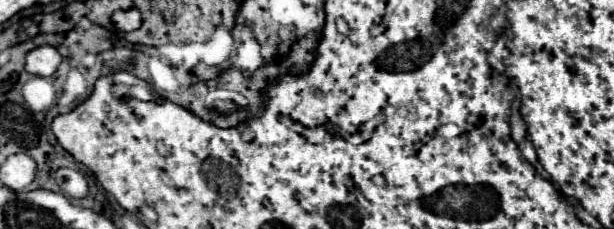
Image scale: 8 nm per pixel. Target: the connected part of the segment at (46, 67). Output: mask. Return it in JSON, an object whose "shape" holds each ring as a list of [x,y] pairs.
{"shape":[[[40,46],[26,56],[26,72],[36,76],[52,76],[60,64],[62,56],[52,46]]]}

